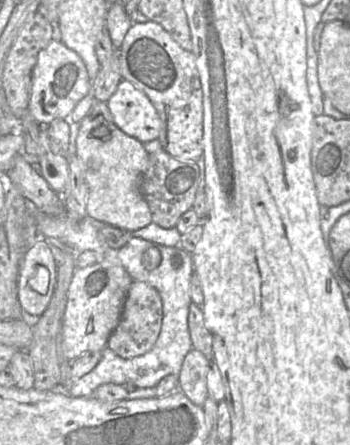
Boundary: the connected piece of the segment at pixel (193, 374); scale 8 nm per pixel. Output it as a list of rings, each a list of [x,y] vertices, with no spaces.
[[[192,348],[185,356],[178,375],[178,386],[195,405],[203,407],[208,397],[206,377],[209,363],[205,355]]]

